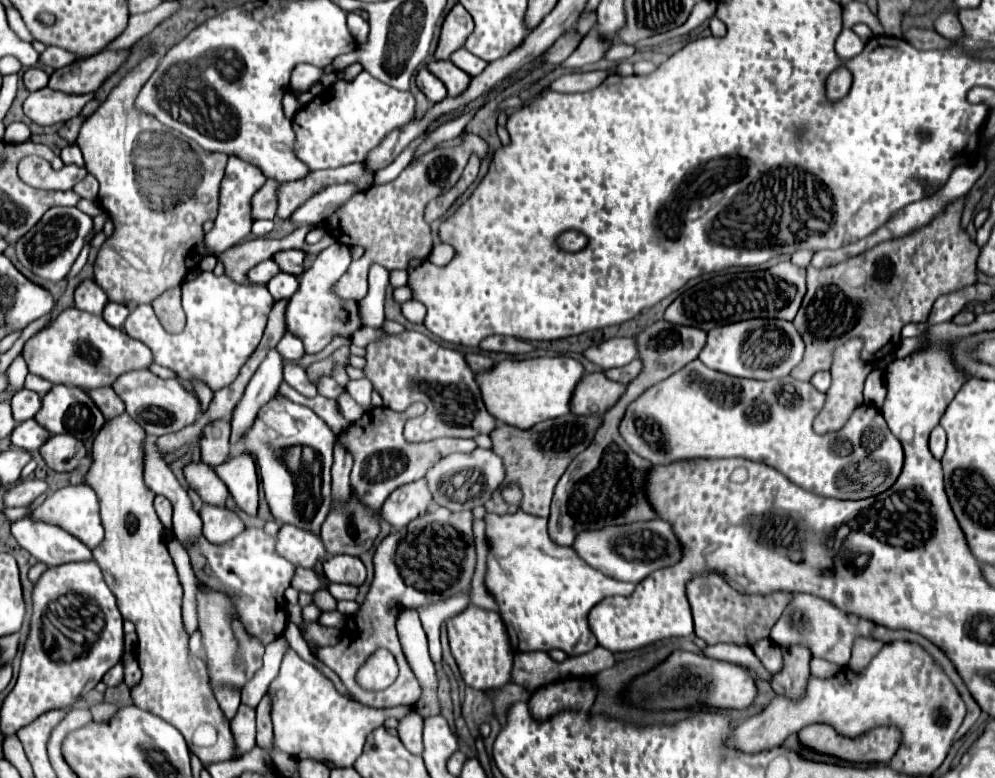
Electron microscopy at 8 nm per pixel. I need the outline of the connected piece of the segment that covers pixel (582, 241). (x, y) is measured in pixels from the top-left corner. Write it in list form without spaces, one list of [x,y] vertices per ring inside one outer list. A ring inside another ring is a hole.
[[[569,230],[569,232],[563,232],[559,236],[559,246],[567,252],[579,252],[581,248],[585,248],[587,244],[587,238],[581,234],[581,232],[575,232],[575,230]]]

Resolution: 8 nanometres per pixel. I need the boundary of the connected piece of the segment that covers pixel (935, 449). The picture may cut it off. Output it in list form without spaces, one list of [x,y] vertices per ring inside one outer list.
[[[937,426],[937,428],[933,430],[929,446],[931,446],[931,452],[933,452],[935,458],[941,458],[941,456],[943,456],[943,452],[945,452],[945,430],[943,430],[941,426]]]

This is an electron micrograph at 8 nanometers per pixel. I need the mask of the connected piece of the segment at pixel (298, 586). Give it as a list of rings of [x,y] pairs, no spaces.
[[[295,568],[295,574],[293,574],[293,580],[291,580],[291,586],[299,592],[309,592],[313,594],[317,588],[321,588],[325,582],[313,572],[313,570],[307,570],[307,568]]]

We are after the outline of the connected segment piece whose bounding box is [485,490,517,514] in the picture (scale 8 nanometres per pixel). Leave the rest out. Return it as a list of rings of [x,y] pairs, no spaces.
[[[495,490],[495,492],[493,492],[493,496],[491,496],[491,500],[485,504],[485,510],[487,510],[487,512],[495,512],[495,514],[507,514],[507,512],[515,512],[517,508],[507,506],[507,504],[503,502],[503,498],[501,498],[499,490]]]

